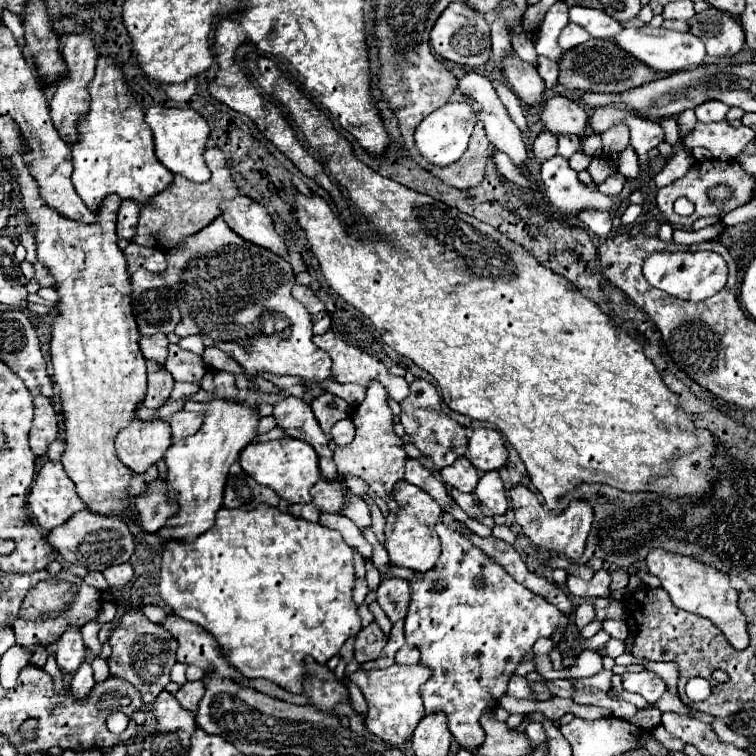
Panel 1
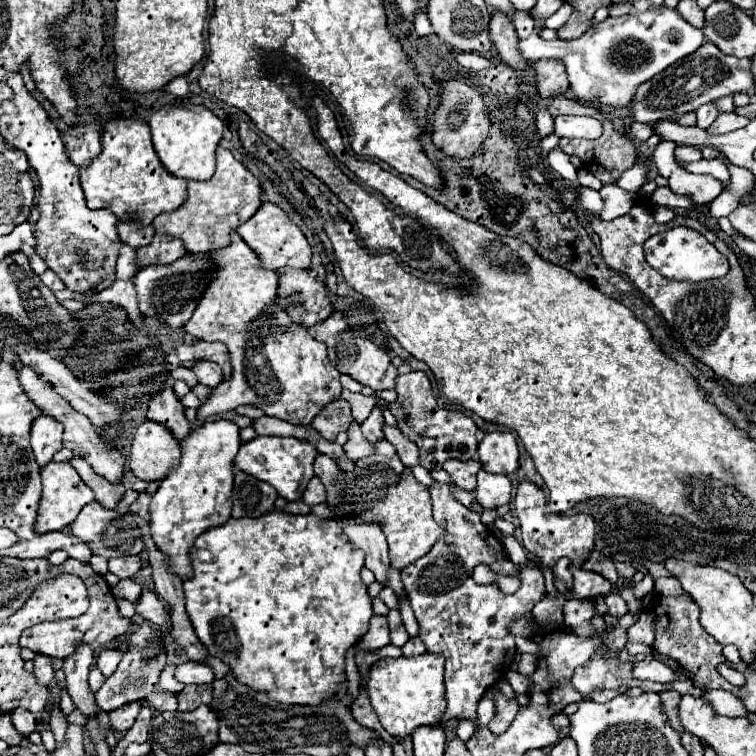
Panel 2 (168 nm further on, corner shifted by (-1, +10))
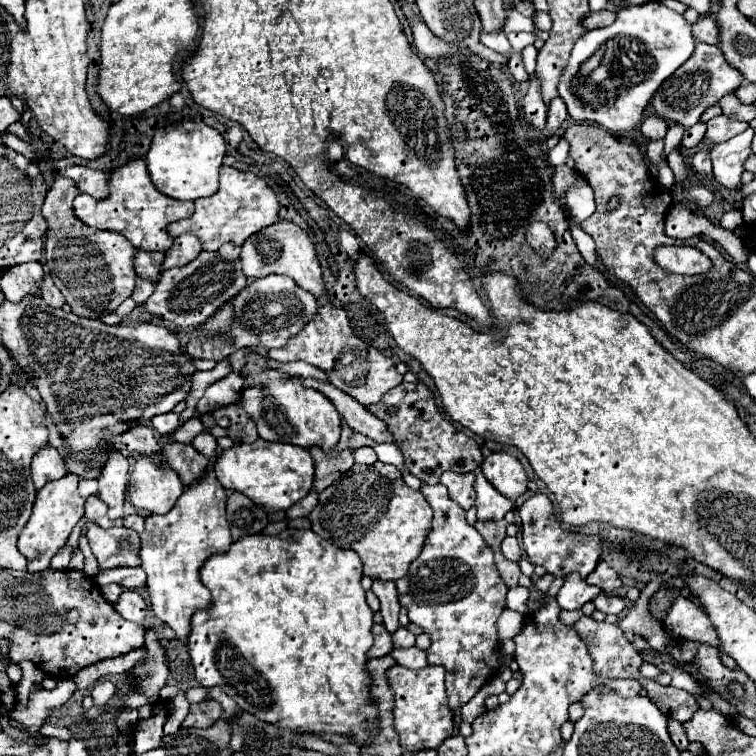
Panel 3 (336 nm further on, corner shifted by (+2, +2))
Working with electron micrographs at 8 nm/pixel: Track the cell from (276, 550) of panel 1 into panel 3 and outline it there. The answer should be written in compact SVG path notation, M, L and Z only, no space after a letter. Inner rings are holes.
M286 529L276 537L256 533L242 537L242 541L234 541L228 551L214 553L200 569L200 581L212 593L212 603L206 609L198 609L192 615L192 631L188 637L188 653L196 671L196 679L202 687L218 685L224 693L228 693L244 711L256 715L266 723L276 723L280 727L290 727L292 731L308 731L318 735L346 733L354 735L358 745L366 745L374 731L378 729L378 707L368 693L370 675L366 671L366 651L372 647L372 609L366 603L364 589L360 585L362 579L362 561L358 553L350 549L338 549L330 541L318 537L312 529Z

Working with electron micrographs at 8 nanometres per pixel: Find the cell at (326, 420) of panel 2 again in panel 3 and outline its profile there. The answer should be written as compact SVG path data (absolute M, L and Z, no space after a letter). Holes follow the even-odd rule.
M308 447L314 465L316 465L316 477L314 477L314 489L320 493L324 491L330 483L334 483L344 471L348 471L354 465L352 455L348 455L348 451L340 451L340 449L332 449L332 451L324 451L320 447Z

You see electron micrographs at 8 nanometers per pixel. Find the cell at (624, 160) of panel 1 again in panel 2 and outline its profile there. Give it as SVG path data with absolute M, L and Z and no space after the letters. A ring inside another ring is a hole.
M633 123L631 125L631 135L635 137L635 141L647 141L653 135L653 125L645 125L645 123Z

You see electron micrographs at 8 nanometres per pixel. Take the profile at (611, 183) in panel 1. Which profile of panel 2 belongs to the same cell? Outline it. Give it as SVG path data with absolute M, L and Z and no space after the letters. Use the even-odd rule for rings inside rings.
M615 183L603 185L599 195L603 199L603 211L599 215L603 221L613 221L621 215L627 215L635 203L635 193L627 193L627 191L619 189Z

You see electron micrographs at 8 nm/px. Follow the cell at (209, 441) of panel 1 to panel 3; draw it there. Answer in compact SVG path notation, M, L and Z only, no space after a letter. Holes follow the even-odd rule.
M214 459L204 475L192 485L184 487L180 499L166 515L148 515L146 529L142 531L142 569L148 575L150 603L156 617L168 623L180 641L190 633L190 617L194 611L210 605L210 591L202 585L198 569L212 553L226 551L232 543L230 525L226 521L228 491L214 475Z

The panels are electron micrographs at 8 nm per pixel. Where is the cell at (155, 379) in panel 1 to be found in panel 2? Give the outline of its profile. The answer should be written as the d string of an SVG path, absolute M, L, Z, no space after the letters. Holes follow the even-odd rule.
M165 385L163 391L159 391L151 399L149 409L147 409L147 419L157 421L159 425L165 425L173 433L173 437L177 437L177 441L181 437L185 437L185 433L193 431L191 423L187 421L187 417L183 413L181 401L175 397L175 393L169 385Z

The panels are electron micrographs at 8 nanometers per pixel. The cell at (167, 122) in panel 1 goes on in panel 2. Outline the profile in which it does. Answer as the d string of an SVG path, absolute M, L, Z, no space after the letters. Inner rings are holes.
M171 105L163 107L161 111L153 113L149 119L153 147L163 163L163 167L187 181L207 181L215 173L215 149L223 137L223 121L213 115L207 107L193 107L193 105Z

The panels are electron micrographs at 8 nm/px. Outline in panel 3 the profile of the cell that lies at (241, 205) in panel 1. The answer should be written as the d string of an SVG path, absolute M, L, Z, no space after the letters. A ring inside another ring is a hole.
M276 221L274 225L268 225L266 229L260 229L260 233L250 235L240 253L240 265L248 279L260 279L266 275L288 275L292 277L302 289L314 293L314 297L324 295L324 283L322 283L322 269L316 259L314 245L310 243L308 235L294 225L292 221Z

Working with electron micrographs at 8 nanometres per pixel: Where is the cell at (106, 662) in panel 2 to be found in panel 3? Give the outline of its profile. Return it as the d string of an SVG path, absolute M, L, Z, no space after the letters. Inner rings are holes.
M100 679L100 681L96 681L96 685L92 689L92 699L96 705L106 705L106 701L110 701L110 697L114 697L114 693L116 693L114 683L108 679Z

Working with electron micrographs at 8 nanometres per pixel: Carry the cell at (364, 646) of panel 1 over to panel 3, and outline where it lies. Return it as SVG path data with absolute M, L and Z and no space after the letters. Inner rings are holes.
M374 625L372 633L374 633L374 645L368 649L366 657L372 659L372 657L388 655L394 647L392 647L392 639L390 639L390 633L386 631L386 627L384 625Z

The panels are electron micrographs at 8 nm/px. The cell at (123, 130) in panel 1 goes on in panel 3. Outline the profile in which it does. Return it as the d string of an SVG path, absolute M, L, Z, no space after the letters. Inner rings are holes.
M142 157L126 161L124 165L112 169L108 177L108 189L110 195L104 199L94 199L88 193L80 193L74 199L74 213L80 217L80 221L94 229L110 229L122 233L136 249L164 253L172 241L172 237L166 231L166 225L190 217L194 213L192 201L180 201L164 193L158 193L158 189L150 181L150 173Z

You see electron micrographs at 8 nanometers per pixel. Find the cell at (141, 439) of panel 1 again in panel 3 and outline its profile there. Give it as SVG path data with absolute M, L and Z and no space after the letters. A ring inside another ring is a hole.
M158 453L154 455L140 455L134 463L134 469L130 473L130 485L128 485L128 495L134 507L146 509L148 513L168 513L174 503L178 501L180 493L182 493L182 481L178 477L178 473L174 469L170 469L168 465L158 465Z

